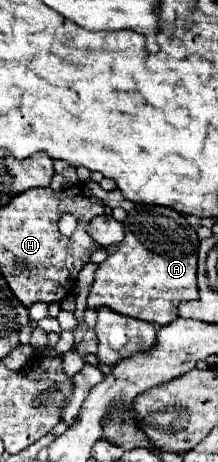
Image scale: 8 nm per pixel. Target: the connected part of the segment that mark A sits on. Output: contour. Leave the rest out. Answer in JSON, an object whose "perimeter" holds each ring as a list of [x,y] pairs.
{"perimeter":[[[143,206],[127,214],[125,240],[107,248],[107,260],[99,264],[91,286],[87,306],[107,306],[151,324],[169,324],[177,320],[177,306],[185,300],[197,300],[197,248],[199,238],[187,218],[165,206]]]}

